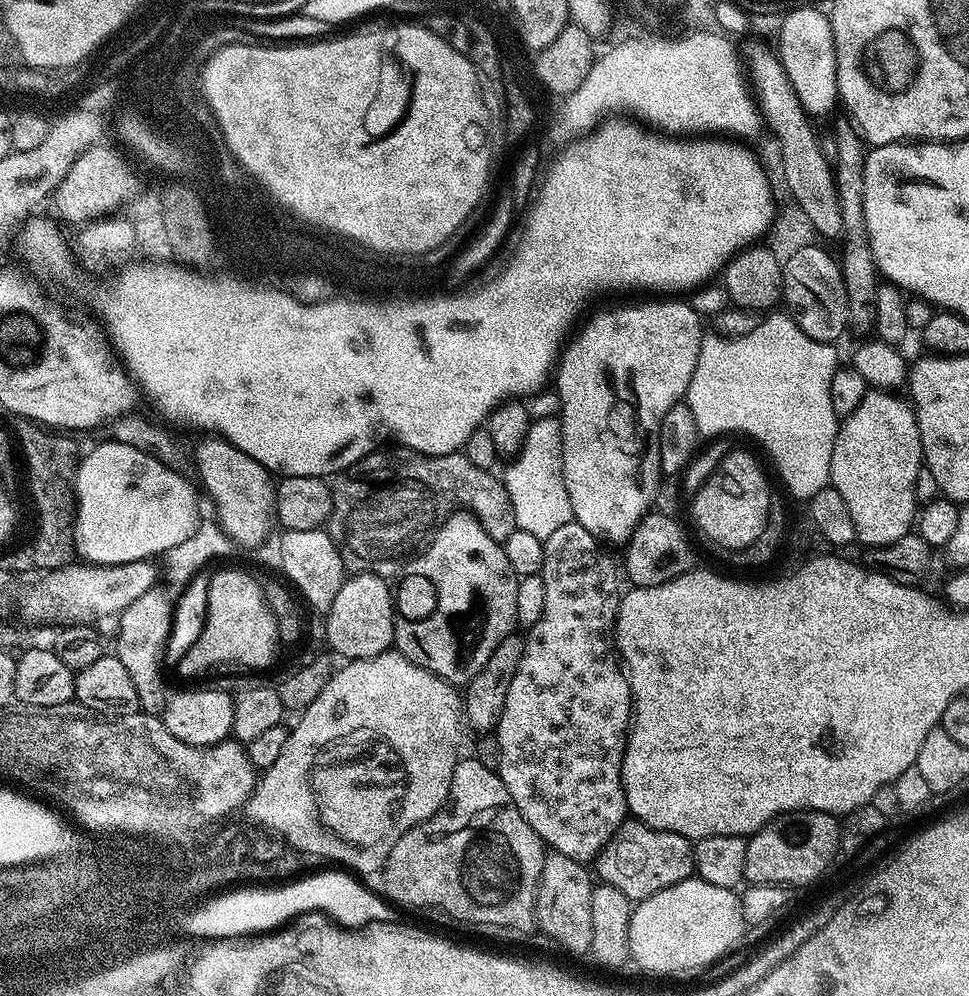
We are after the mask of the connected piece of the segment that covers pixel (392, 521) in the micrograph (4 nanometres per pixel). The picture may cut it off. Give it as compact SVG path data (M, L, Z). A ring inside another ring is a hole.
M403 446L389 448L392 448L389 452L377 450L363 456L360 461L345 468L331 481L332 512L328 516L326 531L340 549L341 556L353 556L354 559L361 560L364 566L376 566L372 564L378 563L379 560L392 560L395 556L407 557L413 550L419 549L433 531L440 507L443 504L454 504L457 500L462 503L459 505L467 505L467 511L475 516L486 534L490 534L490 538L502 542L516 532L514 510L510 506L508 492L499 475L493 474L489 469L474 466L474 462L470 462L470 458L460 452L451 452L445 456L426 456L423 452Z

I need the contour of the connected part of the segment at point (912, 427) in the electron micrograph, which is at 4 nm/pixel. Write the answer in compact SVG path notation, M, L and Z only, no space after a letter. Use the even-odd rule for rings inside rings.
M869 390L862 398L862 402L849 416L843 417L838 428L838 435L834 442L834 454L830 458L830 484L842 494L842 502L846 502L846 510L850 512L850 522L854 524L856 540L865 544L865 549L884 548L890 542L898 542L898 538L909 535L913 531L914 521L917 519L918 503L916 504L916 479L922 472L922 453L920 451L920 431L916 421L915 411L910 407L907 399L898 400L897 395L886 390Z

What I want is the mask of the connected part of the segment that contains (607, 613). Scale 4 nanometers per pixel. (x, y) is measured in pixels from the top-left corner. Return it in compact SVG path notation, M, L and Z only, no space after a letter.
M575 522L561 526L550 534L544 541L544 561L540 567L539 576L542 578L544 597L542 598L542 612L538 619L527 629L528 637L523 637L524 648L520 654L520 661L516 666L516 673L510 678L510 688L506 690L506 702L502 706L500 723L494 729L494 735L500 747L500 777L514 802L518 806L518 814L526 818L526 822L538 833L540 839L551 851L561 852L570 858L581 862L592 862L599 857L610 842L610 838L624 825L629 815L628 803L624 797L624 783L622 782L622 762L624 748L628 744L628 734L632 722L632 688L628 685L628 678L617 653L614 651L614 629L616 626L616 612L620 608L622 587L616 581L618 564L603 552L601 541L586 530L586 526Z

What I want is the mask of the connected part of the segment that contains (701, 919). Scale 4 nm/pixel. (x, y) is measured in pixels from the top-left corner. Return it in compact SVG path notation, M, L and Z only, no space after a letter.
M689 878L639 901L628 919L628 955L631 963L648 972L682 975L688 970L707 970L736 948L746 925L740 909L740 897L731 888L710 886L710 882Z

